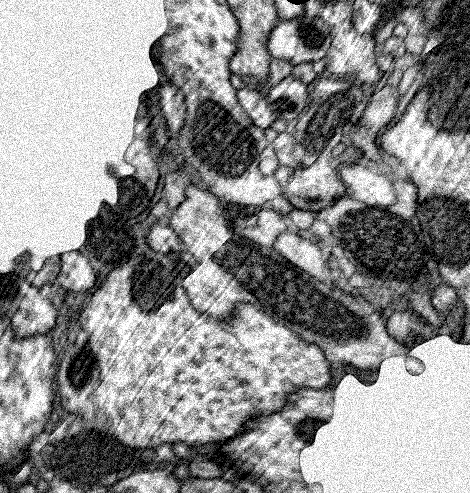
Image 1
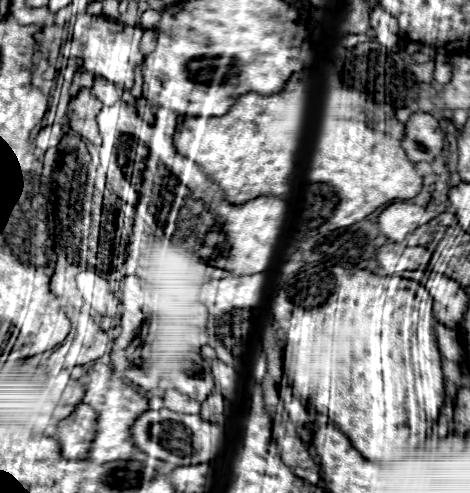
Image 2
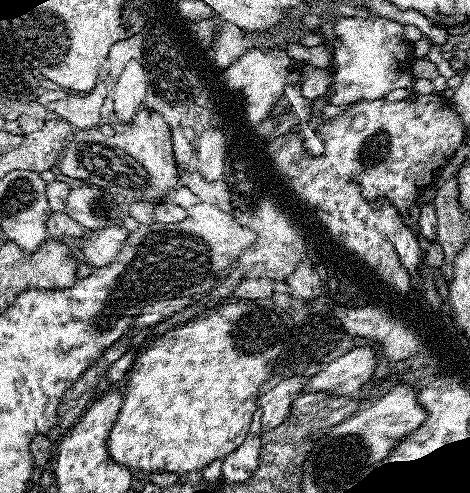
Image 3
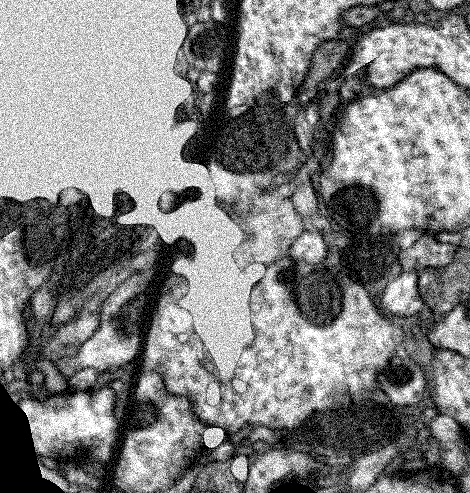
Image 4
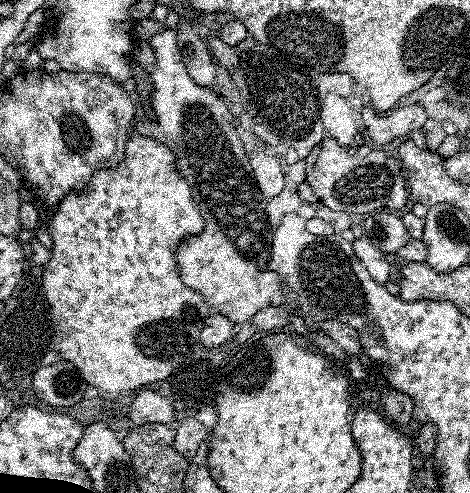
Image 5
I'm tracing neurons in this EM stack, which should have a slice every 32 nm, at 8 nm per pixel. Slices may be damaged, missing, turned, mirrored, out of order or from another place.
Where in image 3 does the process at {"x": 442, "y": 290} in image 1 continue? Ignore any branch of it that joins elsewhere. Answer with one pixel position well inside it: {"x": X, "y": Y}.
{"x": 197, "y": 9}

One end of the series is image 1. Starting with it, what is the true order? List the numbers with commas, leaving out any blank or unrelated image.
1, 5, 4, 3, 2

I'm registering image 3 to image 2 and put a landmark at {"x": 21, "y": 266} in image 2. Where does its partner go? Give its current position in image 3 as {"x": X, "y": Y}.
{"x": 118, "y": 10}

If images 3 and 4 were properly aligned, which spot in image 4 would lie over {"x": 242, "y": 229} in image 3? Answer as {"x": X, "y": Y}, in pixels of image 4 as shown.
{"x": 230, "y": 205}

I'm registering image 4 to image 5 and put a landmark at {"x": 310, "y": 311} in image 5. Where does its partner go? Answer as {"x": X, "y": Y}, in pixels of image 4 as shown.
{"x": 293, "y": 158}

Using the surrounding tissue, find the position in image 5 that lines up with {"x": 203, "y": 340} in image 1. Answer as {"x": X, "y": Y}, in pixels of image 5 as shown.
{"x": 153, "y": 264}

